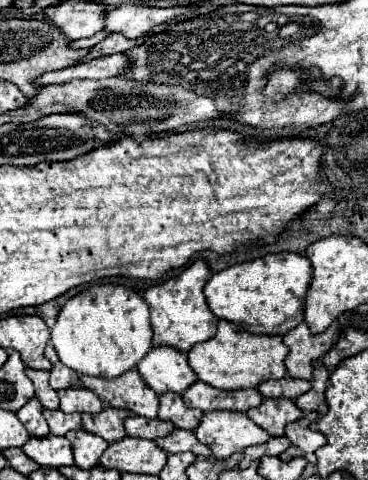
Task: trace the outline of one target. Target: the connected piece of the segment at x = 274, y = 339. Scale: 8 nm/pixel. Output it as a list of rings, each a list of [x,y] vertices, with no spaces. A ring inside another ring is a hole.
[[[219,320],[217,334],[201,344],[195,344],[187,358],[189,366],[195,370],[201,382],[211,384],[221,390],[243,390],[243,388],[257,388],[259,382],[265,380],[279,380],[287,376],[285,370],[285,356],[287,346],[283,344],[283,337],[279,335],[257,335],[251,332],[237,332],[233,324],[227,320]]]

